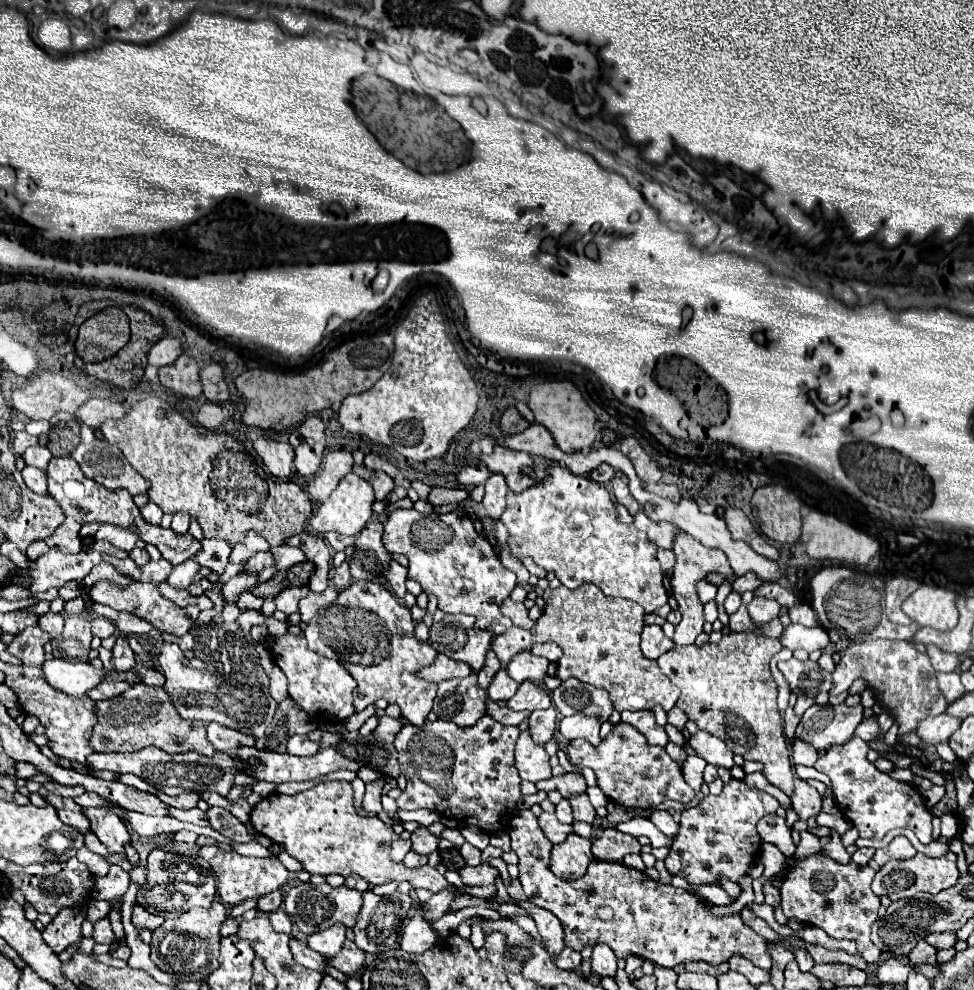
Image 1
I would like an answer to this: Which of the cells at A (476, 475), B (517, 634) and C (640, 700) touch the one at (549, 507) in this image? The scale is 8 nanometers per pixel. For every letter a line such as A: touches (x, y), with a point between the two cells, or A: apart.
A: apart
B: apart
C: touches (606, 595)

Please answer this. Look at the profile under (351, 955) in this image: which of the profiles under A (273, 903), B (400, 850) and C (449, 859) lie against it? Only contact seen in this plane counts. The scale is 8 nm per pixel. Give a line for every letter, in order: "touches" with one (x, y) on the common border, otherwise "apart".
A: apart
B: apart
C: apart

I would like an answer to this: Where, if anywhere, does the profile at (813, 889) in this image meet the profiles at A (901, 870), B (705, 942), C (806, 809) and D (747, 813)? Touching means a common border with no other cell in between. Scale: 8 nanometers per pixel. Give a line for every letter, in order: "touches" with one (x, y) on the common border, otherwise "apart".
A: touches (871, 886)
B: apart
C: apart
D: apart

